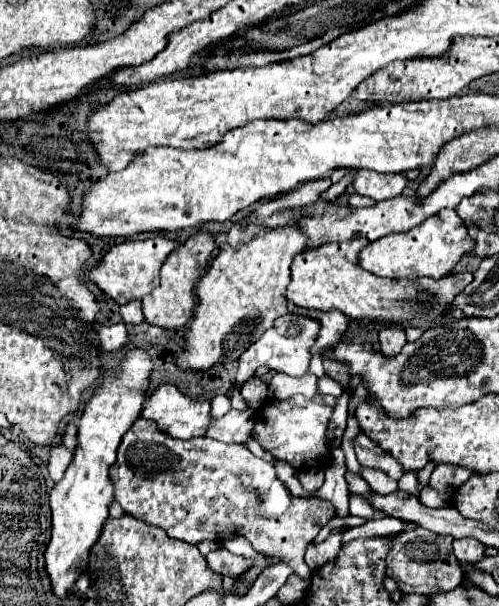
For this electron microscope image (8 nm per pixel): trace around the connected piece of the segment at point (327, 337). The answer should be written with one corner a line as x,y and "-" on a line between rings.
294,309
294,313
306,313
322,323
318,341
311,347
311,353
320,353
326,347
334,347
334,343
340,341
340,335
346,331
348,319
340,311
318,311
313,309

